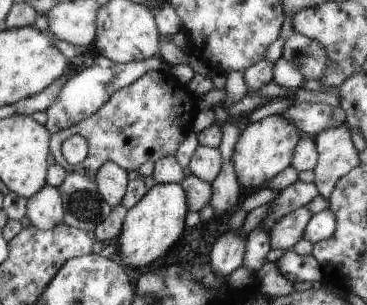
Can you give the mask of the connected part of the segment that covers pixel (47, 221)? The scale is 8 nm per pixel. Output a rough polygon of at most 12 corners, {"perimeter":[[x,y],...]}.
{"perimeter":[[45,184],[27,202],[31,224],[48,230],[63,222],[58,187]]}

